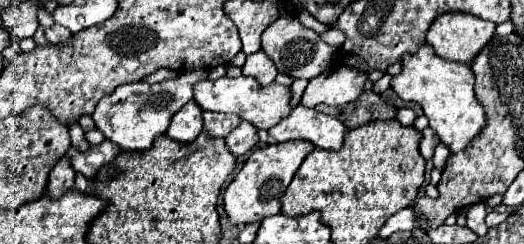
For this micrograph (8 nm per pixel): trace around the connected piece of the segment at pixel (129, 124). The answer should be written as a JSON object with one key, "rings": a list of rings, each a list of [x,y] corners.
{"rings":[[[196,68],[184,72],[180,78],[164,80],[158,84],[146,84],[146,82],[132,82],[118,86],[112,94],[130,94],[124,102],[118,104],[106,104],[106,96],[96,104],[92,112],[92,120],[96,128],[116,146],[122,150],[148,150],[152,142],[162,136],[170,124],[170,118],[192,100],[192,88],[196,82],[208,78],[208,68]]]}

